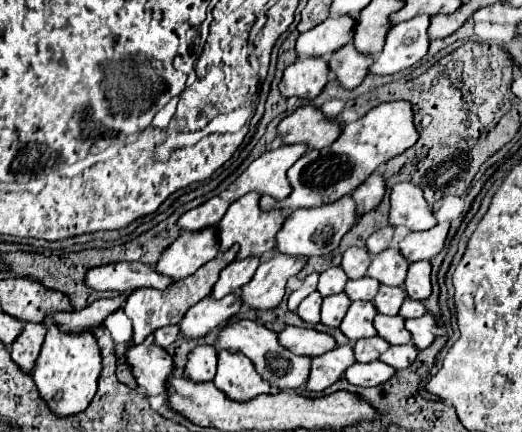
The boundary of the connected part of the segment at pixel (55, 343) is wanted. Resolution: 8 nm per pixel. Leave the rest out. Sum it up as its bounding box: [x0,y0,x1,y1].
[35,325,101,415]

